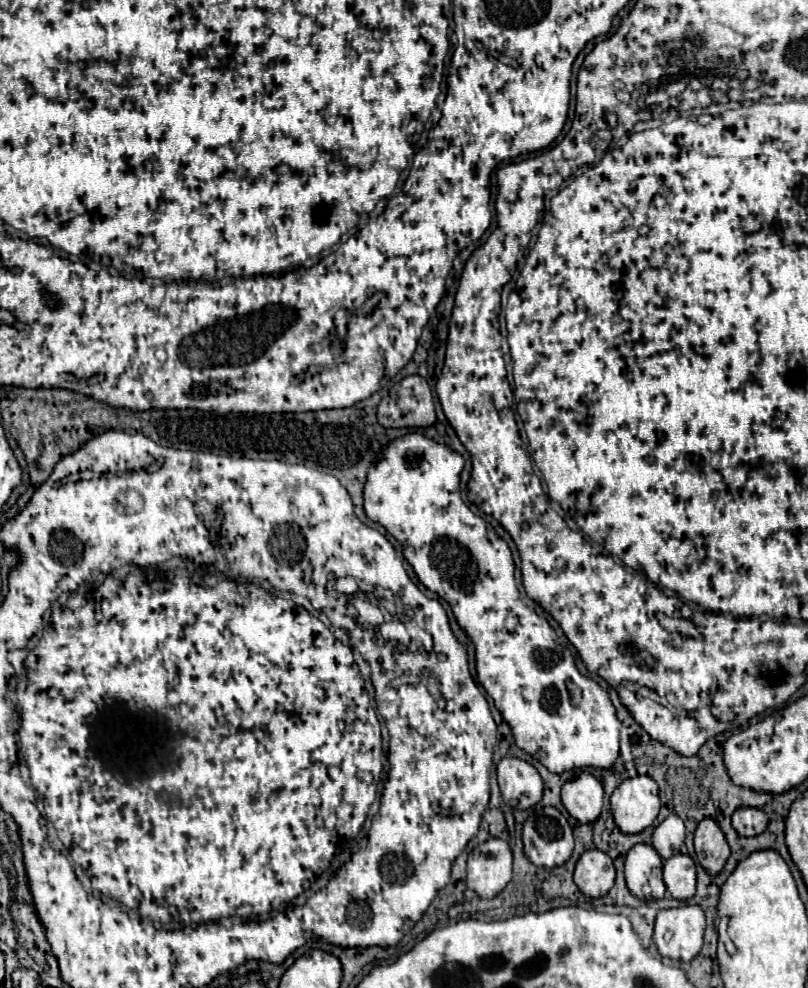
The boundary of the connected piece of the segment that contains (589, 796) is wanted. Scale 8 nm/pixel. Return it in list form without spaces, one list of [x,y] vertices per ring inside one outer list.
[[[580,773],[578,777],[564,783],[562,803],[566,811],[580,823],[594,823],[602,811],[602,785],[590,773]]]

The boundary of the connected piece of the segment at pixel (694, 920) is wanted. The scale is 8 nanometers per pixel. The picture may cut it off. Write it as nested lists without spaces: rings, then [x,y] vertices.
[[[698,905],[662,909],[658,911],[652,939],[660,955],[692,961],[702,949],[704,929],[706,919],[704,911]]]

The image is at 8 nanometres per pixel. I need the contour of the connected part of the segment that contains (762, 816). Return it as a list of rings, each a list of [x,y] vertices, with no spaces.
[[[740,807],[732,815],[732,827],[742,837],[756,837],[768,827],[768,815],[756,807]]]

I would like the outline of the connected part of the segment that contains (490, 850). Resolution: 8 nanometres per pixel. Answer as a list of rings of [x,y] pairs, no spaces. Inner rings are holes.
[[[490,839],[468,857],[466,885],[482,899],[496,897],[512,879],[512,851],[506,841]]]

